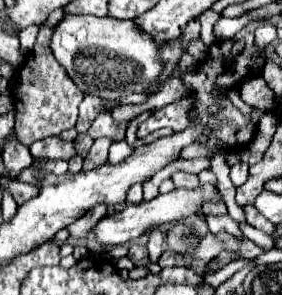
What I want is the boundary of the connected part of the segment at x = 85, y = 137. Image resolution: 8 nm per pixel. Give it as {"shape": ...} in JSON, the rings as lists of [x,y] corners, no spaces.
{"shape":[[[78,134],[77,138],[74,141],[74,148],[77,154],[79,154],[84,159],[89,153],[93,143],[94,139],[92,139],[88,134]]]}

